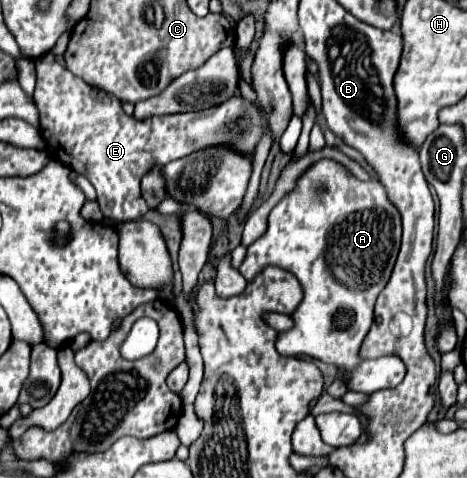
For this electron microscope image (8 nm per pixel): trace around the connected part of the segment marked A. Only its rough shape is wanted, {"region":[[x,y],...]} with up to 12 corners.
{"region":[[332,160],[270,212],[240,266],[274,264],[304,300],[276,350],[372,394],[396,356],[360,360],[400,250],[380,182]]}

